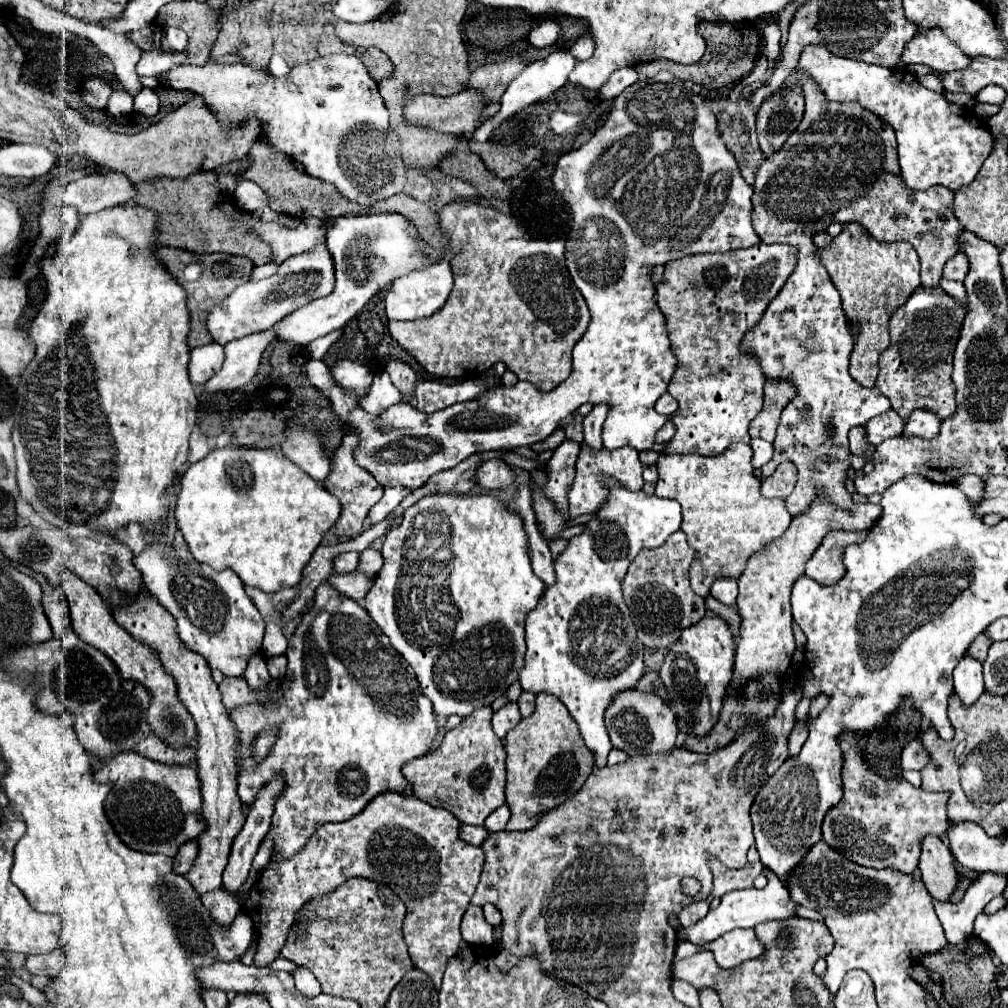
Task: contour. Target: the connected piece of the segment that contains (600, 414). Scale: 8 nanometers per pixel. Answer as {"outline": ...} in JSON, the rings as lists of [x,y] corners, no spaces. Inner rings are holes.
{"outline":[[[598,404],[598,406],[592,408],[592,412],[590,412],[590,414],[584,418],[584,422],[582,422],[582,428],[584,428],[584,444],[592,446],[592,450],[602,448],[600,428],[602,428],[602,422],[604,422],[608,410],[610,410],[610,406]]]}

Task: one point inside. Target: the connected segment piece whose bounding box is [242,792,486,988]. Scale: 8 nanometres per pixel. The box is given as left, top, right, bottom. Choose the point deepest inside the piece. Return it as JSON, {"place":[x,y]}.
{"place":[414,848]}

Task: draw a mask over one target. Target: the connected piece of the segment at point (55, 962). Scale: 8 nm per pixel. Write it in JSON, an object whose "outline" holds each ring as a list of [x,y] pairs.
{"outline":[[[56,948],[54,952],[50,954],[42,954],[42,956],[30,956],[26,960],[26,970],[30,974],[38,974],[38,976],[58,976],[62,972],[62,966],[64,966],[64,952],[62,948]]]}

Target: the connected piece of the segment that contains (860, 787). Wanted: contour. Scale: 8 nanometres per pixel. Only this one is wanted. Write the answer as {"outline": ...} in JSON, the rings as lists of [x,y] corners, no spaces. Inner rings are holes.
{"outline":[[[846,732],[842,738],[844,750],[844,798],[834,806],[822,824],[822,840],[830,844],[832,850],[840,852],[848,860],[868,868],[896,868],[900,872],[912,874],[918,868],[922,840],[930,836],[944,836],[950,828],[946,814],[948,792],[924,792],[914,788],[906,780],[884,780],[882,776],[868,770],[862,750],[860,734]]]}

